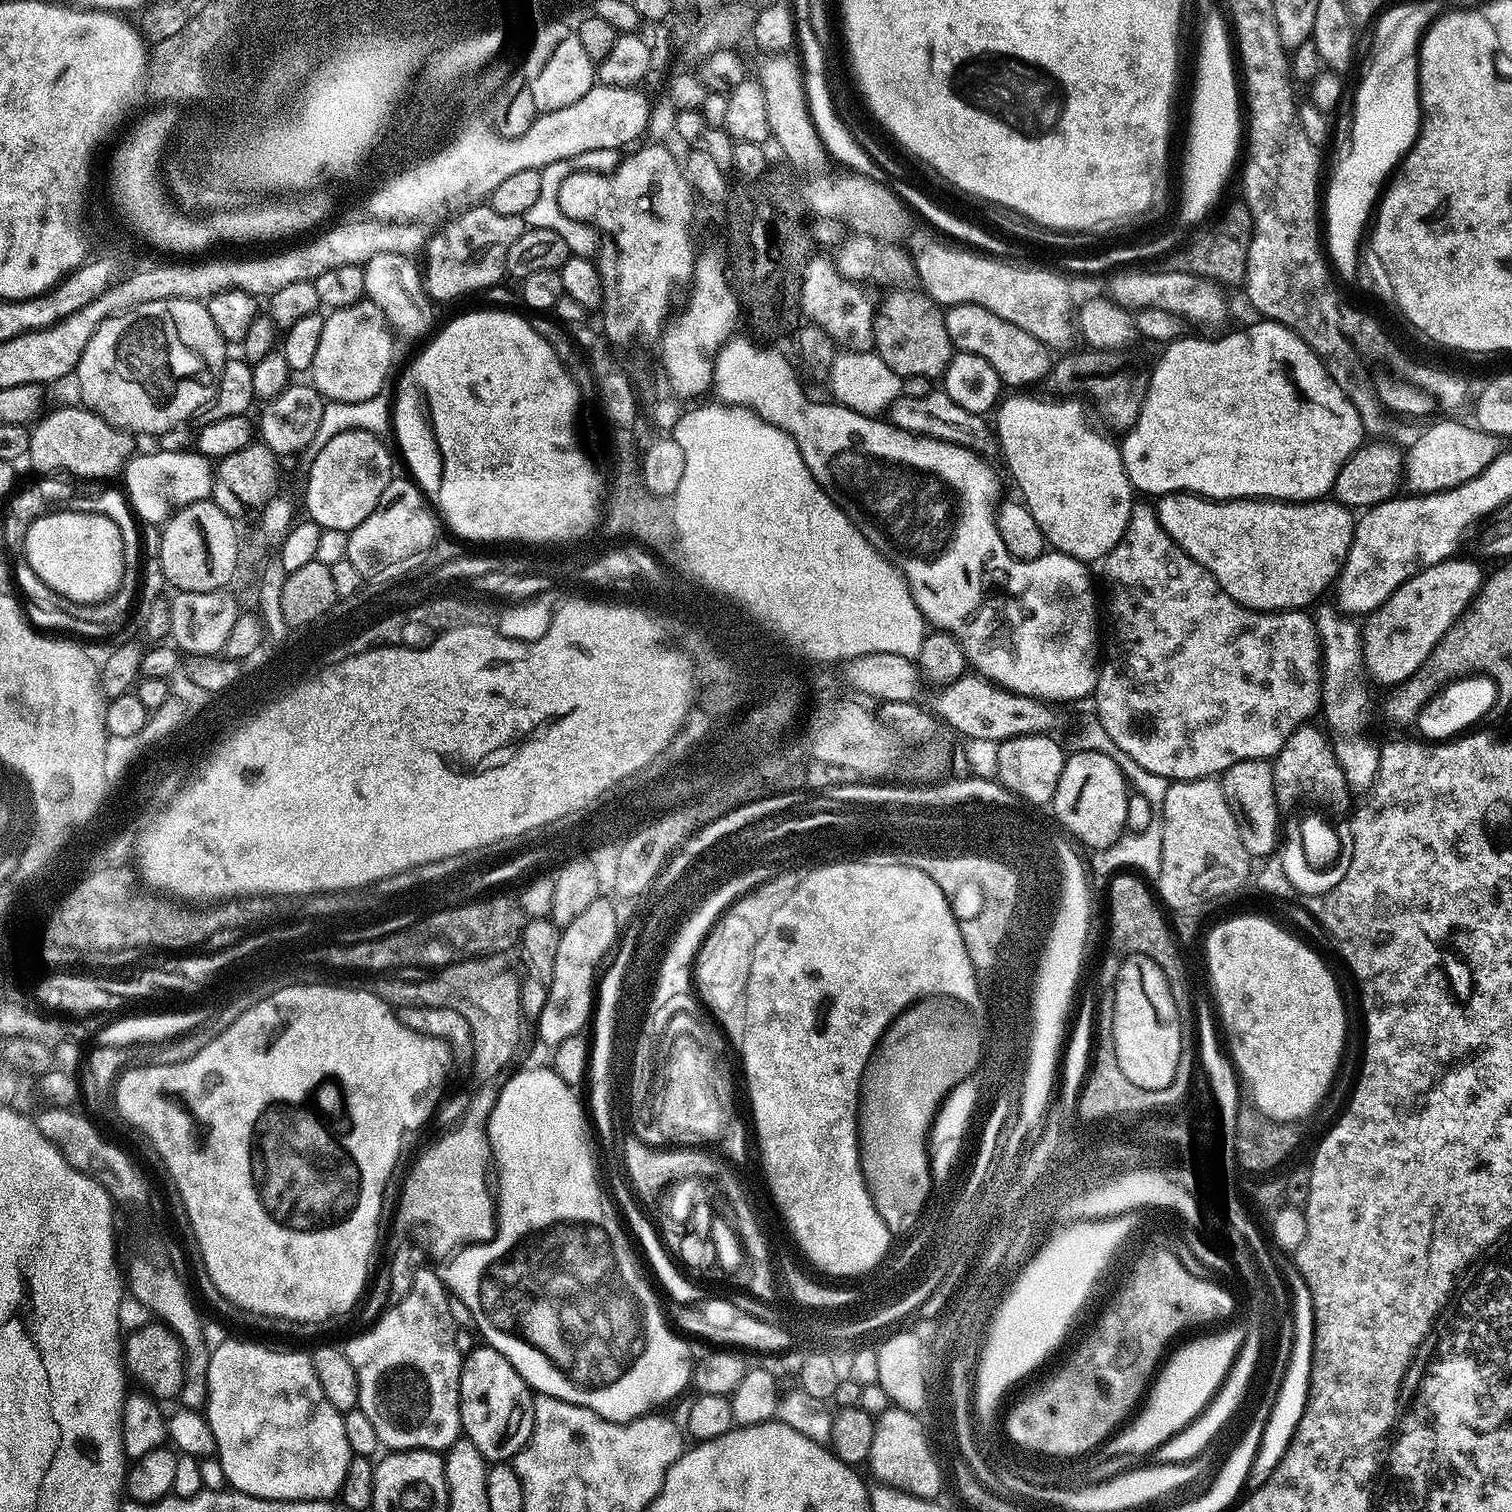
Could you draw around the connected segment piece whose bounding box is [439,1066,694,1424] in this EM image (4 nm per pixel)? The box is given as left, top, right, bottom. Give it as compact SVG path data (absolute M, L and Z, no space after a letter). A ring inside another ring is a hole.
M551 1067L524 1068L521 1072L519 1070L512 1072L501 1090L497 1104L488 1116L488 1136L492 1147L494 1168L496 1172L500 1171L495 1236L483 1244L469 1244L461 1248L447 1261L449 1264L445 1268L439 1269L439 1274L449 1293L460 1298L473 1314L475 1331L480 1336L484 1335L483 1343L505 1356L510 1366L518 1370L518 1374L528 1383L533 1393L553 1396L559 1400L589 1408L594 1410L594 1414L610 1422L625 1424L638 1419L639 1416L647 1416L663 1409L660 1408L663 1404L668 1404L675 1396L683 1394L684 1387L686 1389L689 1387L692 1378L694 1352L688 1349L689 1341L670 1327L665 1309L664 1312L660 1309L651 1286L644 1281L644 1276L640 1273L635 1258L632 1257L632 1248L628 1245L629 1237L622 1227L621 1217L613 1201L606 1195L604 1188L600 1189L600 1180L596 1177L596 1160L592 1157L592 1144L588 1141L590 1122L588 1126L588 1120L584 1117L586 1108L583 1103L580 1105L579 1098L572 1092L575 1092L573 1085L562 1082Z

